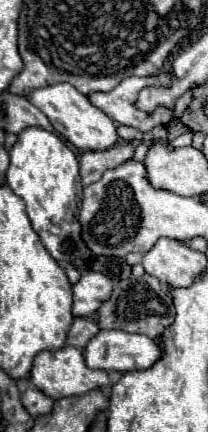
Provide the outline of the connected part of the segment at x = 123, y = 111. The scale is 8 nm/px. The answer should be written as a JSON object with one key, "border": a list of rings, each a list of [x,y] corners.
{"border":[[[167,71],[151,77],[127,77],[109,93],[89,95],[89,101],[119,125],[147,133],[157,125],[167,125],[173,111],[167,111],[167,107],[159,107],[159,111],[153,111],[151,115],[147,115],[147,111],[139,111],[135,107],[135,95],[139,95],[143,87],[167,87]]]}

